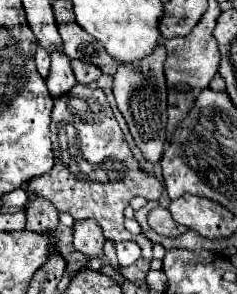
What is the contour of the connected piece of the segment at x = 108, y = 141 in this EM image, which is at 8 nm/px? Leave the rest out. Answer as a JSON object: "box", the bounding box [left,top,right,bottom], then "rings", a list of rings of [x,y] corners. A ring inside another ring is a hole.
{"box":[27,85,163,260],"rings":[[[75,85],[63,99],[57,99],[51,115],[51,139],[55,165],[47,175],[29,181],[27,195],[51,201],[57,211],[71,213],[75,221],[95,219],[103,229],[105,239],[113,243],[134,240],[141,248],[142,257],[152,260],[153,243],[141,233],[131,235],[123,227],[123,211],[137,195],[153,201],[159,199],[163,185],[159,179],[149,177],[139,169],[105,93],[91,85]]]}

